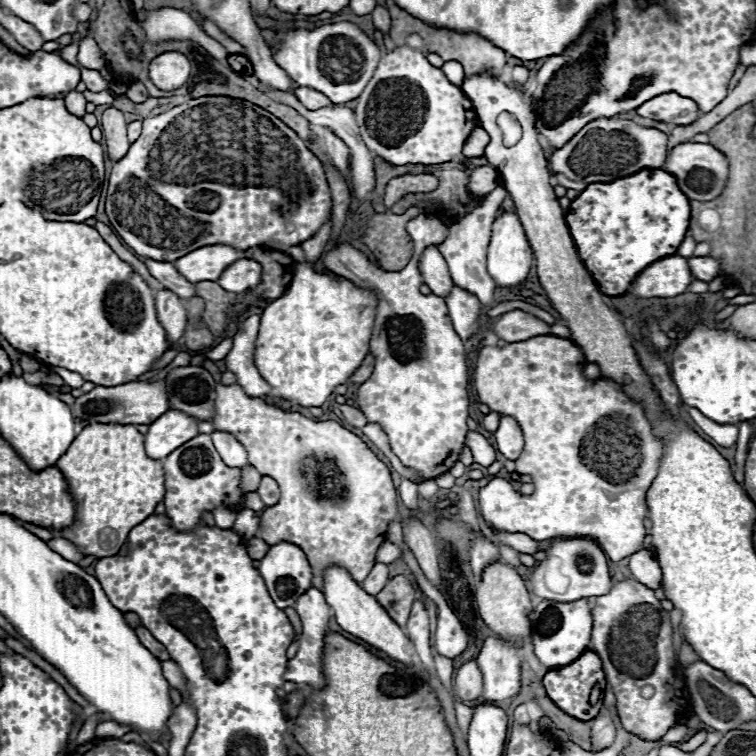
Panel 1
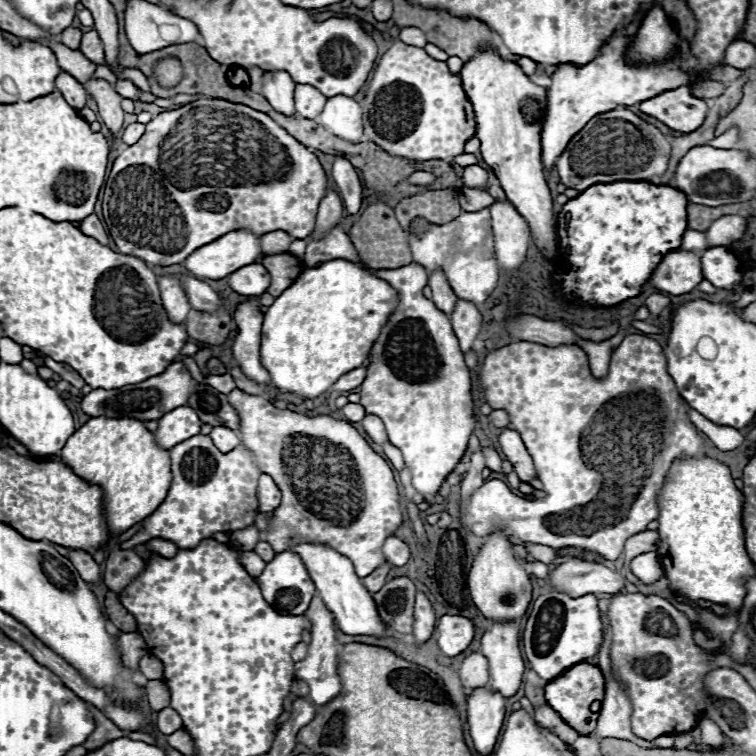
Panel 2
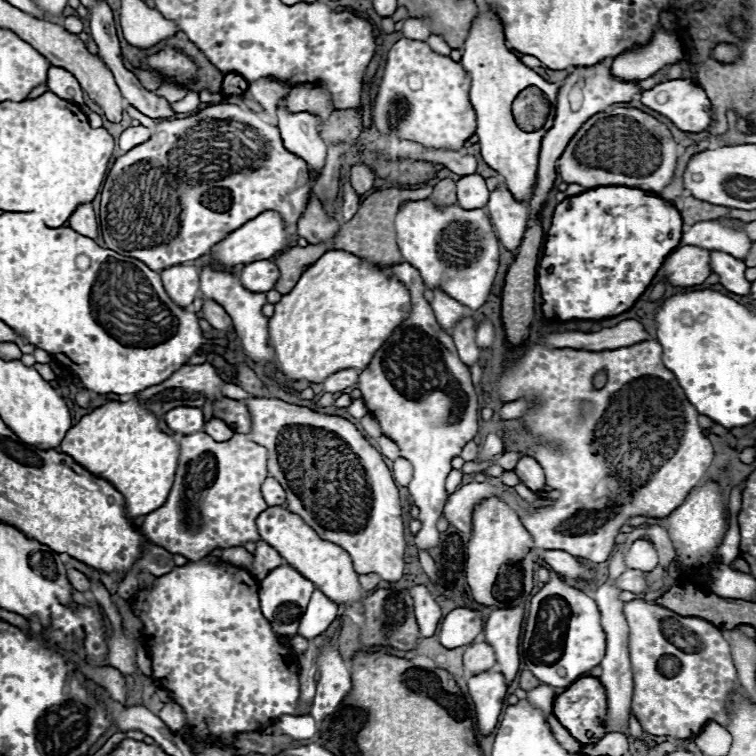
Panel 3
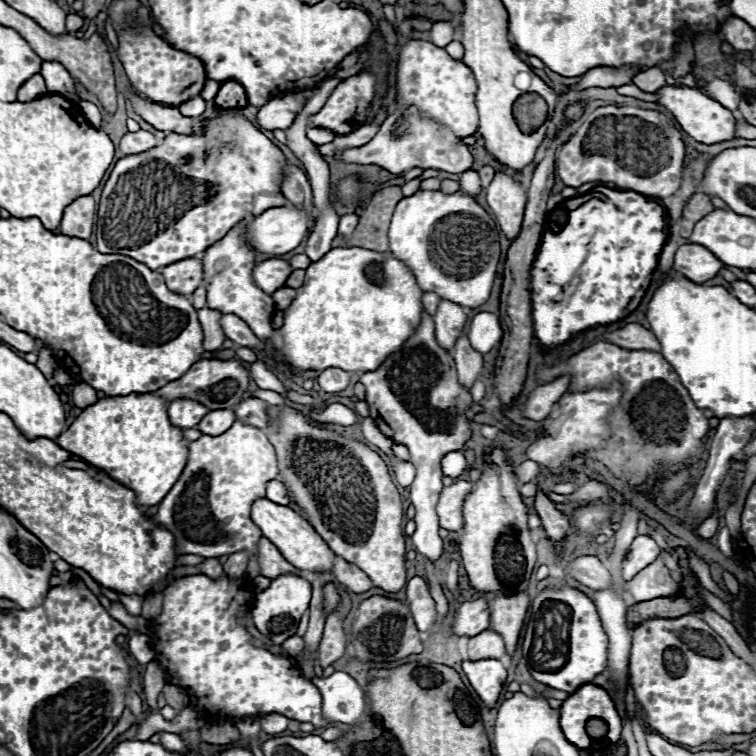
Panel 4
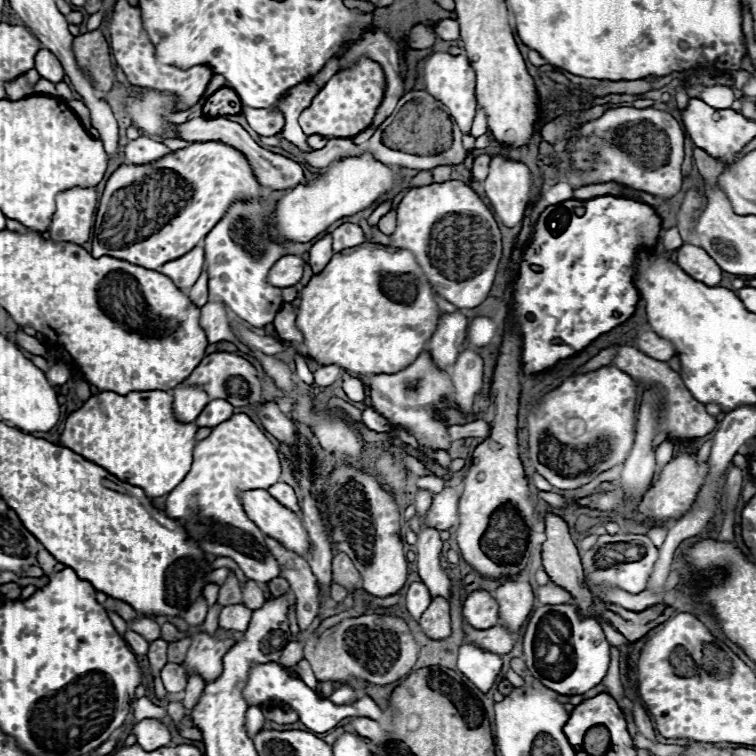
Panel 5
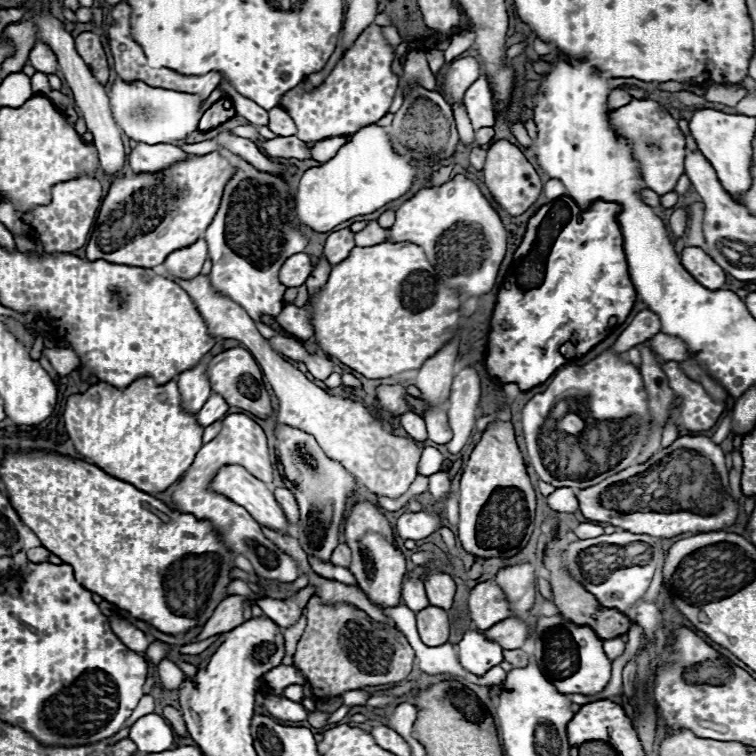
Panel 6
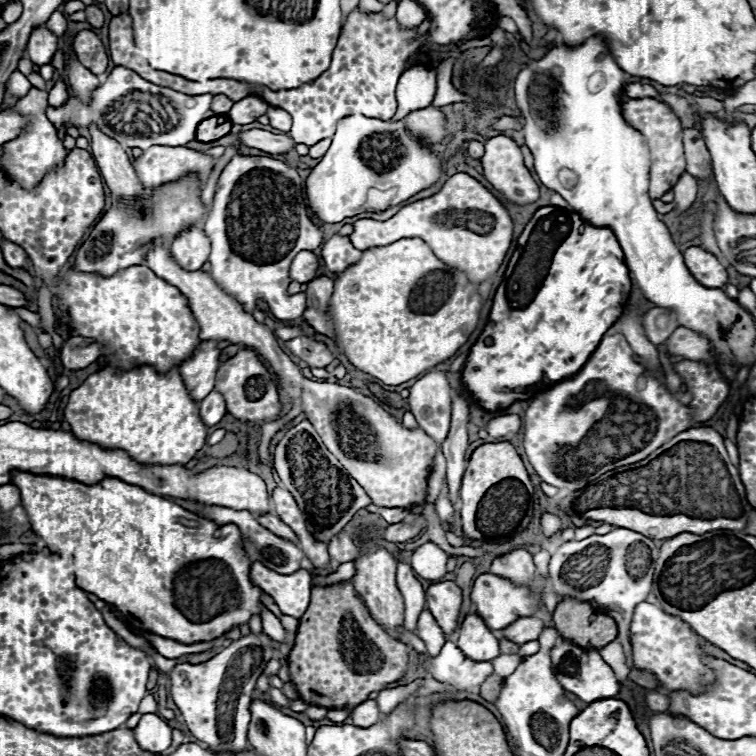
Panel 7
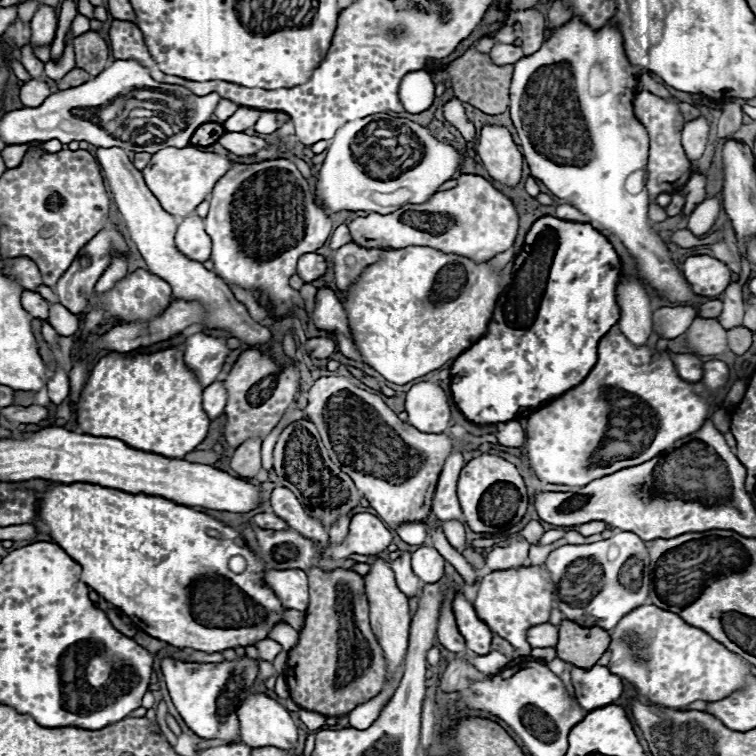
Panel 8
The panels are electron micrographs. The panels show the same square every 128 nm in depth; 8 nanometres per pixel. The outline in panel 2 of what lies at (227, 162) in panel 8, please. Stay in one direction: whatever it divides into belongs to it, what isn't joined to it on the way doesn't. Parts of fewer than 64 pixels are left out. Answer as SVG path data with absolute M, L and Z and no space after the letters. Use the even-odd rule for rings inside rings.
M130 124L130 126L126 126L126 130L122 134L122 142L128 144L128 146L132 146L132 144L136 144L142 138L144 132L146 132L144 124Z

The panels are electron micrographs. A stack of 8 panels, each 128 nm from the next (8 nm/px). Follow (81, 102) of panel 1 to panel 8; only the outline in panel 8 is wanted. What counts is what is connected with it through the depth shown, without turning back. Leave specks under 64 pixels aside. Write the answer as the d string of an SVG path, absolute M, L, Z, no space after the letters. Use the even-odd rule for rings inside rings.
M46 4L38 6L36 14L30 20L30 26L32 26L30 44L38 44L38 46L50 44L54 40L54 34L56 34L56 24L58 24L56 12Z

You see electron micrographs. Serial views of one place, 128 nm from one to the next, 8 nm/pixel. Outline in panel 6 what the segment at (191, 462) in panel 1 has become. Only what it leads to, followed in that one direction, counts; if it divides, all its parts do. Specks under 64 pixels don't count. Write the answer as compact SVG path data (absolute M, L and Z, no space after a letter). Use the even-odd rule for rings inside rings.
M244 414L226 416L222 422L222 432L212 442L208 442L200 448L200 452L196 454L196 460L192 462L192 466L188 468L188 472L184 474L184 478L180 480L180 484L176 486L176 490L172 494L176 508L180 512L194 514L200 520L208 520L214 530L220 530L220 536L224 538L224 544L228 546L228 550L248 556L256 574L260 574L264 578L276 578L282 582L294 582L300 574L296 560L292 556L288 556L284 550L280 550L276 544L272 544L262 534L260 524L244 508L240 508L234 502L228 502L228 498L224 498L220 494L212 494L208 490L208 482L212 480L212 474L216 474L216 470L220 466L228 466L228 464L240 464L248 472L252 472L256 478L260 478L264 482L272 482L272 462L268 456L266 434L254 420L250 420Z

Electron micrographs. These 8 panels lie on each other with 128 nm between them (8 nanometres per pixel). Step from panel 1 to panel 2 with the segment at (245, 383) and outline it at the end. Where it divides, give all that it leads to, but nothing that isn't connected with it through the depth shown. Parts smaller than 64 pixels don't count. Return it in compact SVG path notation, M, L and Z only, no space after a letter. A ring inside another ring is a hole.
M248 298L240 302L234 310L234 322L238 326L238 336L234 338L232 352L238 366L244 370L248 378L258 384L268 384L270 374L262 366L260 360L260 338L262 338L262 320L264 314L260 312L260 300Z

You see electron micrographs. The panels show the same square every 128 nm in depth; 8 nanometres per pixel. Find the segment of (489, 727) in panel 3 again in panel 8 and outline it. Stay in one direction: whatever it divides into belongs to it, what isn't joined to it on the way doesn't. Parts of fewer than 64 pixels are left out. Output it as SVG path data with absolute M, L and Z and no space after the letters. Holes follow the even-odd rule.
M458 590L452 600L452 612L454 612L460 634L466 638L468 650L472 650L480 656L488 654L490 642L492 642L492 632L488 630L488 626L484 626L484 622L480 622L480 618L476 618L474 606L466 600L462 590Z

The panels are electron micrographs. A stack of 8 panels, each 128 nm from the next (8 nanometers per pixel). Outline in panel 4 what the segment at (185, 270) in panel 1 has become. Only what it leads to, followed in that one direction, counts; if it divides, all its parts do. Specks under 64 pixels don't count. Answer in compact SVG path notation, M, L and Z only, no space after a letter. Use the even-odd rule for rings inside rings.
M292 204L268 208L246 226L248 244L256 252L264 254L286 254L298 248L306 238L310 216L306 210L298 210Z

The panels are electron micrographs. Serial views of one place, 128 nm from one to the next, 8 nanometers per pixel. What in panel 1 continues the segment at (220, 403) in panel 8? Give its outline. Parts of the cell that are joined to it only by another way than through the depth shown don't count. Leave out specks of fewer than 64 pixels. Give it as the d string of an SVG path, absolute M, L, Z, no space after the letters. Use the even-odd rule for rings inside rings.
M212 432L210 436L212 436L212 442L214 442L216 450L220 452L222 460L224 460L228 466L242 468L244 464L248 464L244 446L240 446L240 442L238 442L232 434L228 434L228 432Z

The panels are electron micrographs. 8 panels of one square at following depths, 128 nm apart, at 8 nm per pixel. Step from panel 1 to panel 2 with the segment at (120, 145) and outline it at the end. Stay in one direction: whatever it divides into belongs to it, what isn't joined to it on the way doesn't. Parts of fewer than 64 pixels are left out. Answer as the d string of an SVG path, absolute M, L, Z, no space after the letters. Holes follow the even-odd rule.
M102 78L86 80L84 88L96 100L98 114L100 114L102 122L108 126L108 130L118 132L122 128L122 120L124 120L124 112L120 106L120 102L122 102L120 94L116 94L112 84L102 80Z

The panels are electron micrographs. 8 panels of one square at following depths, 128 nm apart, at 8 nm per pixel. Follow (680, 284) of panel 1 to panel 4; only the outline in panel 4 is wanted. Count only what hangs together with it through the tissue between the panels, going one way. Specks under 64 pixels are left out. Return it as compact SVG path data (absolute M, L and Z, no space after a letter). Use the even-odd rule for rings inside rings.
M696 244L680 246L674 258L674 270L696 284L712 280L720 268L724 268L724 264L710 250Z

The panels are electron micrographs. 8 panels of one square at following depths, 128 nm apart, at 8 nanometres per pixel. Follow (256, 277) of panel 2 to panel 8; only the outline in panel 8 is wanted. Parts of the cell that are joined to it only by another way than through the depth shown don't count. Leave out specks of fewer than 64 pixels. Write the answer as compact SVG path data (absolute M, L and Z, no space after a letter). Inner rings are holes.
M304 254L298 262L298 276L304 280L304 282L312 282L320 276L326 274L328 270L328 260L320 254Z

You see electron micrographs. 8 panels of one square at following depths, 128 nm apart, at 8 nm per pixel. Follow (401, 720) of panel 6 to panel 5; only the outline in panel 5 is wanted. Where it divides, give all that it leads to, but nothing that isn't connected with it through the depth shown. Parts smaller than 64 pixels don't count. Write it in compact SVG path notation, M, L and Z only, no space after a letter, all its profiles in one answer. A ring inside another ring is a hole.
M270 662L264 666L254 666L252 674L248 676L248 686L244 686L244 698L248 698L250 706L272 706L272 704L288 704L290 708L294 708L300 716L300 722L306 724L312 732L328 732L332 730L342 718L346 716L364 716L370 720L384 720L386 712L382 712L374 700L370 696L364 696L360 700L356 700L352 706L336 706L330 700L322 700L316 692L312 692L300 678L290 676L280 664Z

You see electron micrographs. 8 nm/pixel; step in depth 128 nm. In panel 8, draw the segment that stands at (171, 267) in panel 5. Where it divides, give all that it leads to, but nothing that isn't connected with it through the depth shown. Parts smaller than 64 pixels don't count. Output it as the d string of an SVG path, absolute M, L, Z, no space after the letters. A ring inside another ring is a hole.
M196 214L186 216L176 232L176 246L178 250L198 262L204 262L210 258L210 236L204 232L204 220Z

